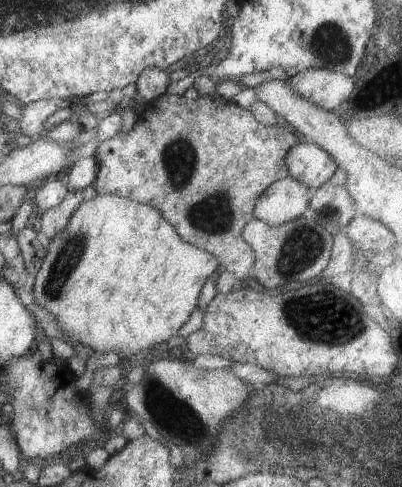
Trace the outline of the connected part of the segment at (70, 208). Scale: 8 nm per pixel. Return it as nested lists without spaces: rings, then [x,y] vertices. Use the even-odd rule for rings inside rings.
[[[66,188],[65,197],[61,202],[42,213],[41,222],[39,222],[41,225],[39,234],[44,241],[53,238],[59,230],[63,230],[63,226],[69,220],[69,216],[75,212],[75,208],[82,202],[82,192],[83,190],[81,192],[73,192],[73,190]]]

